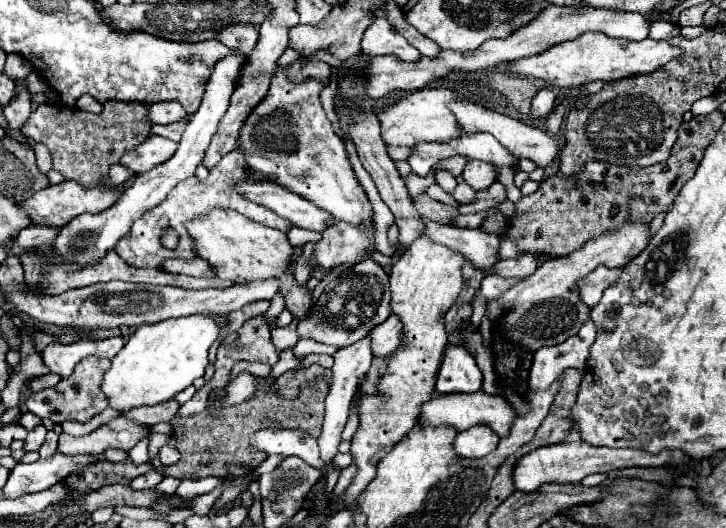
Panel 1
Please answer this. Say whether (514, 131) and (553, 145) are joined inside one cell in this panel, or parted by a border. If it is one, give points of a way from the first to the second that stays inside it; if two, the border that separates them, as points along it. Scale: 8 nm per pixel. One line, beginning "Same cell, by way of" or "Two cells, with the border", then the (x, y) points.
Same cell, by way of (534, 139)

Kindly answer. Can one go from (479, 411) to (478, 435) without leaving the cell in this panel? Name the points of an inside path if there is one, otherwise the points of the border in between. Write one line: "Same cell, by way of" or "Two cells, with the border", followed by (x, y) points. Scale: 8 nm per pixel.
Two cells, with the border (458, 432), (469, 430), (473, 426), (487, 425), (502, 439)

